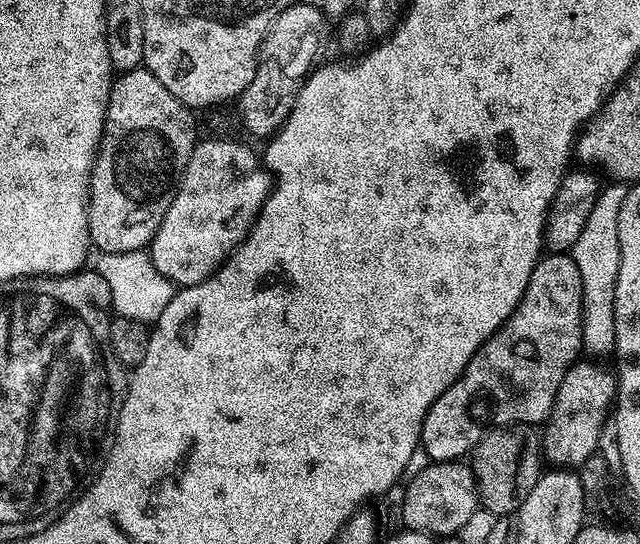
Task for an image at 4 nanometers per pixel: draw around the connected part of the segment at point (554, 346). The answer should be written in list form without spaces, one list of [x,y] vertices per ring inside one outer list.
[[[549,252],[538,258],[531,280],[527,280],[527,288],[511,316],[473,353],[460,379],[448,386],[431,404],[421,425],[421,446],[430,459],[453,460],[458,457],[456,434],[461,418],[482,418],[493,424],[544,423],[559,392],[559,384],[563,384],[563,376],[578,361],[582,349],[582,296],[583,280],[579,280],[579,268],[572,253]]]

